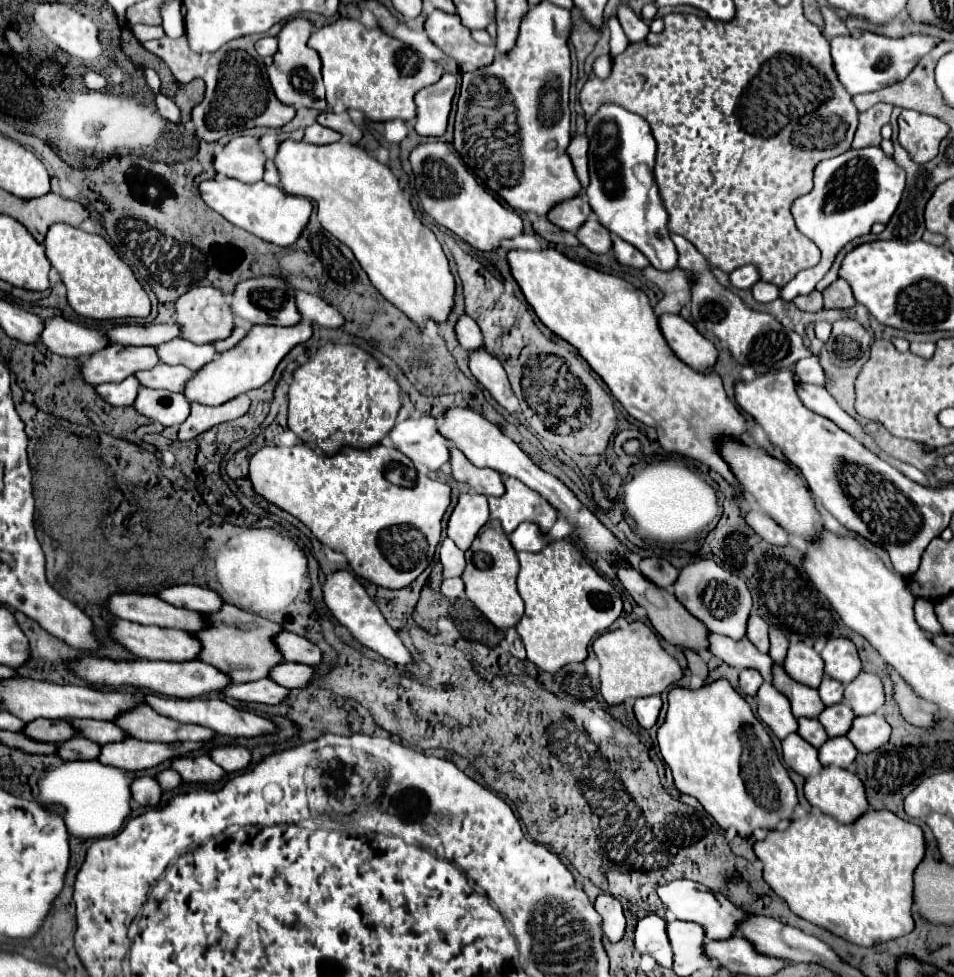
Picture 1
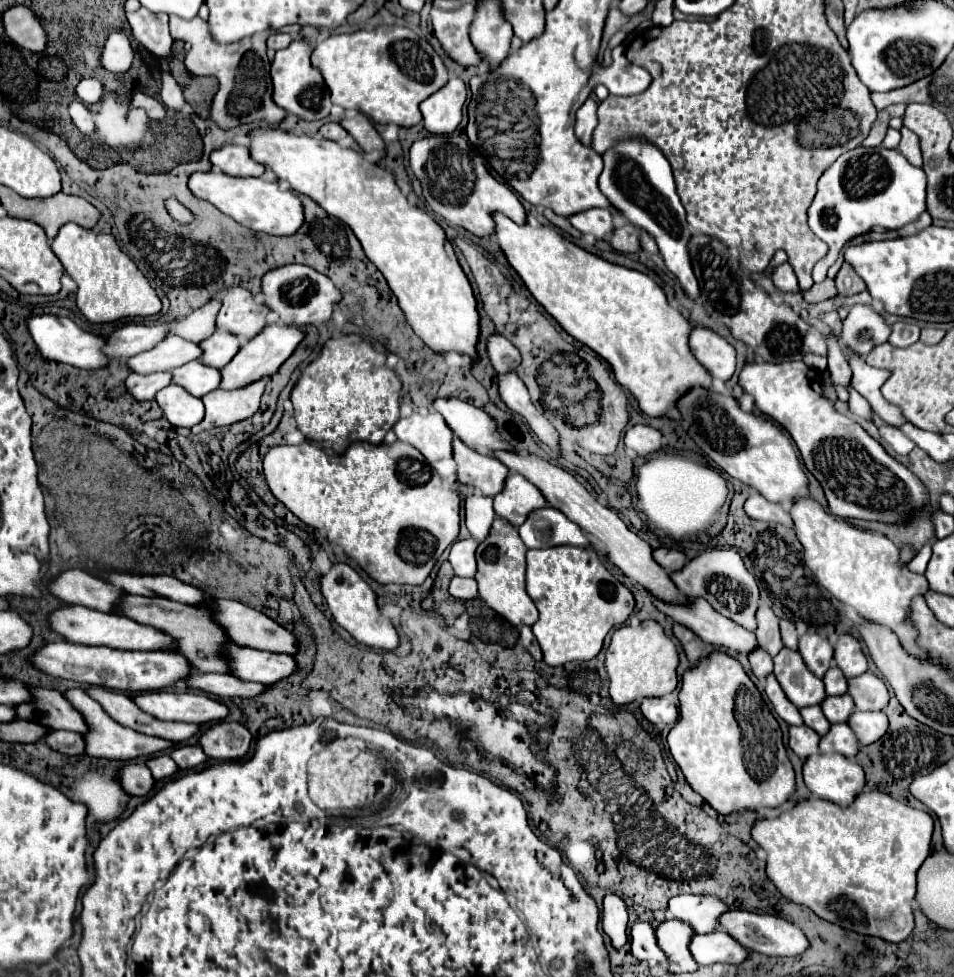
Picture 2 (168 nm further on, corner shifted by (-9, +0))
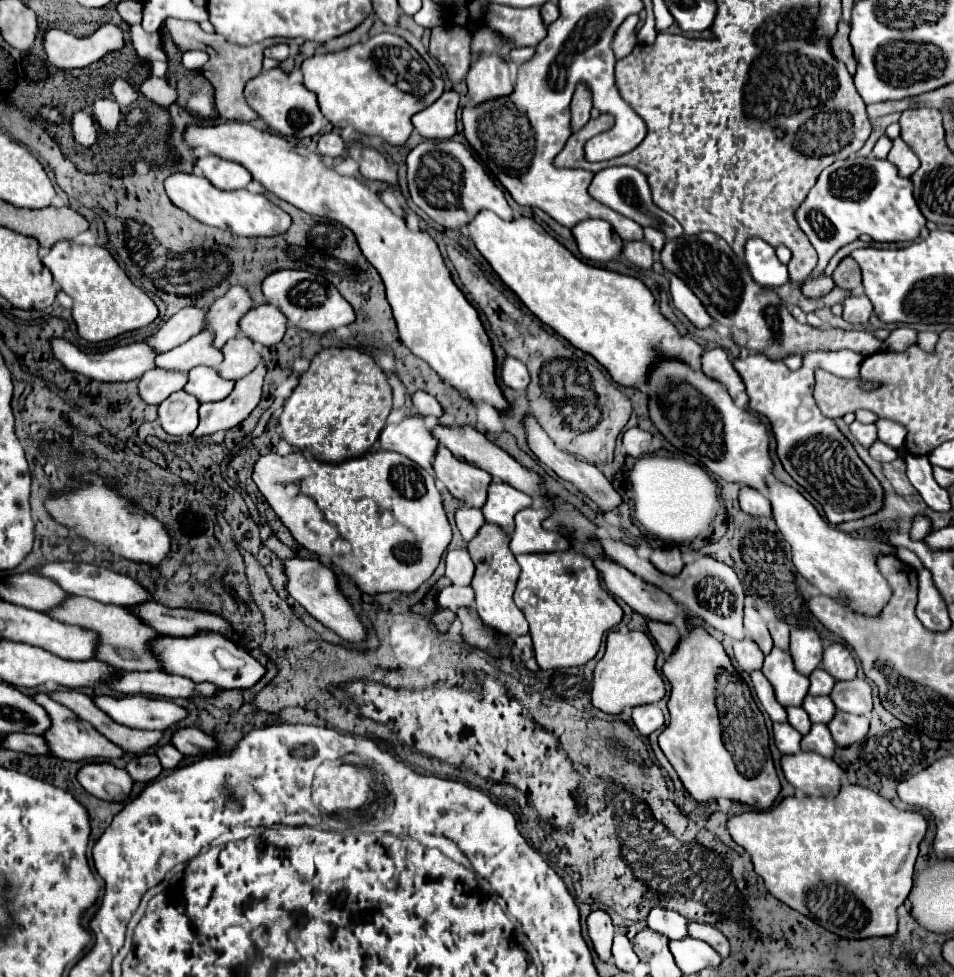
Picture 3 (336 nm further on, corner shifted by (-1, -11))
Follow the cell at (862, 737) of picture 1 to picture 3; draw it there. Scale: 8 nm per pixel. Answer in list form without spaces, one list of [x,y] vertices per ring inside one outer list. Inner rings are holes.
[[[837,710],[833,720],[827,726],[837,746],[849,746],[865,736],[865,732],[869,730],[869,720],[865,716],[855,716],[855,714]]]

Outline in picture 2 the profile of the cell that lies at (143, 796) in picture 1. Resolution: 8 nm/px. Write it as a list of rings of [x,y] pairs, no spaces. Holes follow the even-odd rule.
[[[127,765],[119,773],[119,781],[123,789],[135,797],[145,797],[155,785],[155,779],[145,765]]]

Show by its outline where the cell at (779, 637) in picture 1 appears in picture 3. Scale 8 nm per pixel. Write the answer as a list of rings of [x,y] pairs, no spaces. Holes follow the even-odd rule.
[[[773,618],[769,622],[769,632],[771,632],[771,638],[773,638],[777,648],[789,650],[789,624],[785,624],[783,620]]]

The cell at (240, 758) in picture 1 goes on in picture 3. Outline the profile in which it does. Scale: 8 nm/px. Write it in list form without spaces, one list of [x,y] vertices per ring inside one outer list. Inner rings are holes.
[[[199,728],[175,730],[173,736],[171,736],[171,744],[175,748],[179,748],[179,752],[185,754],[185,756],[199,756],[199,754],[211,752],[217,746],[217,742],[209,734],[201,732]]]

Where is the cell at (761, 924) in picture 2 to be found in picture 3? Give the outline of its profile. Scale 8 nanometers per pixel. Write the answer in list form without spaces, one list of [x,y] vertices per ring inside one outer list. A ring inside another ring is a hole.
[[[689,922],[689,936],[707,942],[713,950],[717,950],[717,954],[721,958],[729,956],[729,942],[727,938],[713,926],[709,924],[699,924],[699,922]]]

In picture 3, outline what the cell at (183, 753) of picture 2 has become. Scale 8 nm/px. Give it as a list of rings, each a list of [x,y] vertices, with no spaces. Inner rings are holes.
[[[165,744],[165,746],[157,748],[155,754],[157,754],[157,758],[161,760],[163,768],[175,768],[175,766],[181,762],[181,758],[183,758],[183,754],[181,754],[177,748],[173,748],[171,744]]]

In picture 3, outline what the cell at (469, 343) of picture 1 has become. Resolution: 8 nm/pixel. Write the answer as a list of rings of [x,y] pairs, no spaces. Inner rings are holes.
[[[511,356],[505,360],[505,364],[501,368],[501,378],[513,390],[525,390],[529,386],[529,382],[531,382],[525,364],[519,362],[517,358],[511,358]]]

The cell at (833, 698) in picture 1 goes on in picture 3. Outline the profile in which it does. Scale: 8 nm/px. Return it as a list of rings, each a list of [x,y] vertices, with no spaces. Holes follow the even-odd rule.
[[[817,668],[811,676],[811,688],[809,688],[809,694],[811,696],[823,696],[823,694],[831,694],[833,686],[835,686],[835,680],[821,668]]]

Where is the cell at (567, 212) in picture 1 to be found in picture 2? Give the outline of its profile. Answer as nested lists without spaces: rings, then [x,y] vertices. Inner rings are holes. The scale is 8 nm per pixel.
[[[587,209],[569,217],[569,223],[581,233],[591,233],[595,239],[605,239],[613,231],[611,213],[607,209]]]

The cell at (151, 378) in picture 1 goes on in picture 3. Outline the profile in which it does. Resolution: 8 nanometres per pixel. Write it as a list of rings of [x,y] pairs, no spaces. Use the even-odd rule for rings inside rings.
[[[197,366],[189,372],[189,382],[183,390],[193,394],[199,402],[215,402],[227,398],[233,386],[235,382],[221,378],[215,368]]]

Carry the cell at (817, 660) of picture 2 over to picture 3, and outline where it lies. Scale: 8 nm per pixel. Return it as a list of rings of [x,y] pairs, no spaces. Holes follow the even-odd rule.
[[[805,626],[791,628],[789,652],[793,656],[797,672],[801,672],[803,676],[809,676],[821,664],[823,646],[817,630],[805,628]]]

